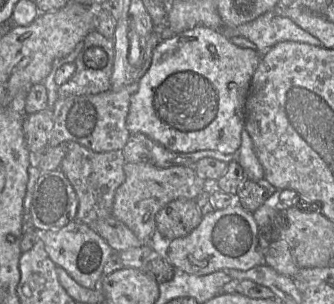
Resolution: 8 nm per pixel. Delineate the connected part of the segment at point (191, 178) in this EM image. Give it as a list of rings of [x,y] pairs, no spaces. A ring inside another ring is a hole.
[[[125,162],[123,171],[125,181],[115,193],[112,216],[124,223],[143,245],[159,238],[155,215],[163,206],[179,198],[195,200],[208,188],[208,184],[216,185],[217,182],[217,180],[205,180],[193,166],[175,165],[159,168],[151,162]]]

